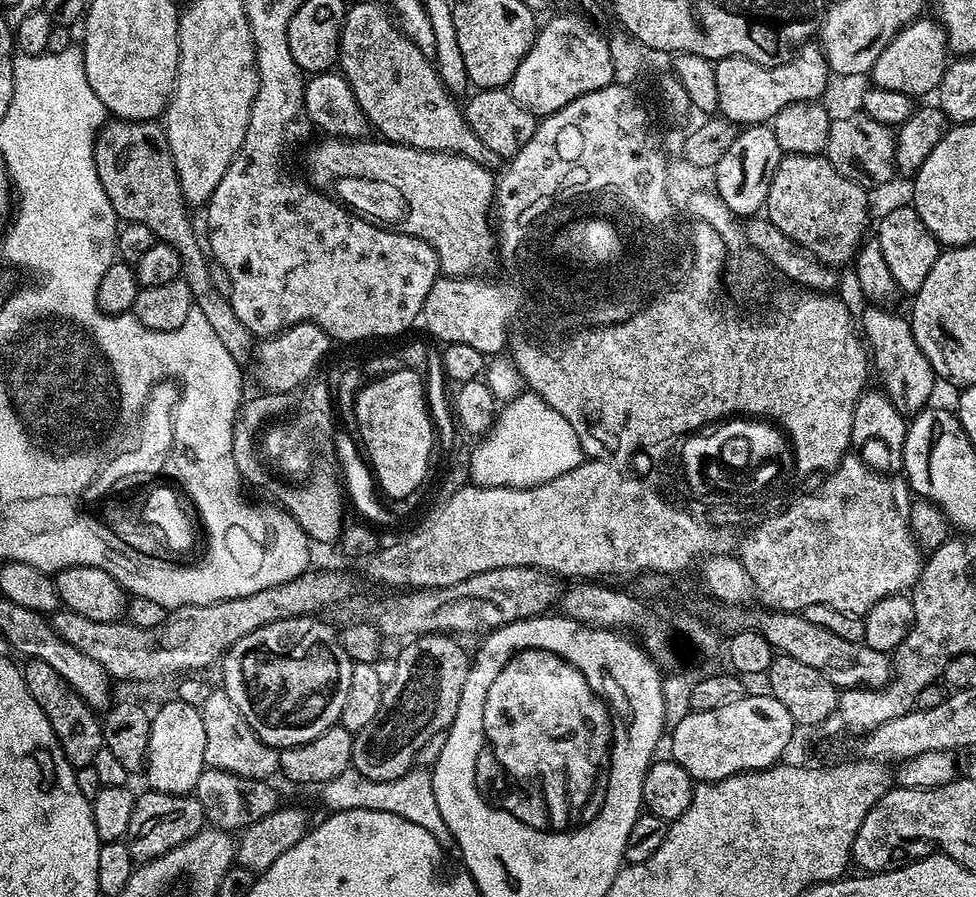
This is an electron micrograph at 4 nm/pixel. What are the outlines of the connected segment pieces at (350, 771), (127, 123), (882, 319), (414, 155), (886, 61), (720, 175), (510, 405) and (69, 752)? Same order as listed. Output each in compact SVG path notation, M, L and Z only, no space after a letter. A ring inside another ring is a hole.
M416 766L411 772L402 774L402 778L394 778L390 782L374 782L374 778L366 778L366 774L350 767L342 774L338 774L338 778L330 778L330 782L322 785L322 792L329 813L346 810L382 810L382 814L398 814L398 818L406 818L406 822L422 826L422 830L426 830L426 834L435 838L444 849L453 847L450 826L446 826L446 821L438 810L438 798L434 798L431 771Z
M112 118L96 133L94 166L98 170L102 190L106 190L106 198L110 198L121 221L146 226L155 234L159 243L168 244L176 251L180 276L186 286L190 286L193 305L202 310L202 315L210 321L210 327L214 329L214 334L218 334L222 346L226 346L230 358L244 362L254 352L253 334L249 328L242 326L242 318L234 314L231 299L218 294L218 289L210 278L209 253L201 237L199 240L192 229L192 220L188 217L190 208L184 203L178 170L170 154L168 134L158 125L156 120Z
M875 302L858 312L858 324L866 337L870 349L870 360L880 372L884 372L882 391L894 402L894 406L905 414L915 414L929 403L932 391L938 385L938 377L930 366L926 354L918 346L912 333L912 322L907 315L891 312L891 307ZM868 335L868 336L867 336ZM928 400L928 401L927 401Z
M380 138L320 139L324 140L318 141L308 152L307 179L317 189L338 198L339 203L353 213L425 240L435 250L439 271L445 276L471 277L474 272L472 268L477 268L477 273L487 273L487 268L496 260L498 241L497 233L492 233L494 224L490 219L490 209L494 204L494 176L487 168L454 152L427 152L410 148L407 144L385 142Z
M921 18L912 24L907 24L878 54L878 62L874 62L870 73L871 83L886 90L899 90L901 94L913 98L924 96L927 92L935 93L944 76L944 69L950 63L950 49L948 36L944 32L943 24L935 19Z
M753 124L739 133L737 140L716 164L714 191L738 218L751 218L767 205L770 182L782 153L778 138L768 124Z
M531 390L523 391L515 399L507 401L497 413L492 427L477 444L471 449L470 479L475 487L480 488L533 488L576 469L586 458L578 434L570 422Z
M29 659L25 664L28 665L23 665L22 671L26 686L30 694L34 694L34 702L42 706L42 714L46 714L66 758L75 769L89 767L94 762L94 754L104 747L104 729L97 713L71 688L66 678L50 666L50 662Z

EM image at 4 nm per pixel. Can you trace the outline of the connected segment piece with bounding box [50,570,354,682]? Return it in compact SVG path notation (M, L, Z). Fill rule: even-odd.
M309 570L302 573L298 578L294 578L290 582L282 582L278 586L266 586L266 590L258 590L258 594L246 594L242 598L230 598L229 600L219 600L213 604L187 604L185 608L173 608L169 611L166 619L163 620L158 626L150 626L149 628L143 628L142 626L134 626L127 622L121 622L115 620L114 622L94 622L90 618L82 618L82 614L74 614L67 610L57 610L51 613L50 623L52 629L59 634L70 646L74 646L74 650L82 650L82 654L86 654L89 658L94 658L94 662L98 662L98 666L102 666L102 670L106 670L109 677L116 682L137 682L136 680L160 680L163 676L176 676L179 672L186 672L182 674L194 674L198 668L208 668L212 663L219 661L223 657L224 653L228 649L234 646L234 642L238 642L238 638L246 638L246 634L254 634L254 630L258 630L262 626L266 626L270 622L278 622L279 620L285 620L286 618L294 618L295 616L310 616L319 612L322 608L328 608L333 606L339 606L344 603L345 600L353 599L354 592L352 592L352 580L344 572L315 572L315 570Z

